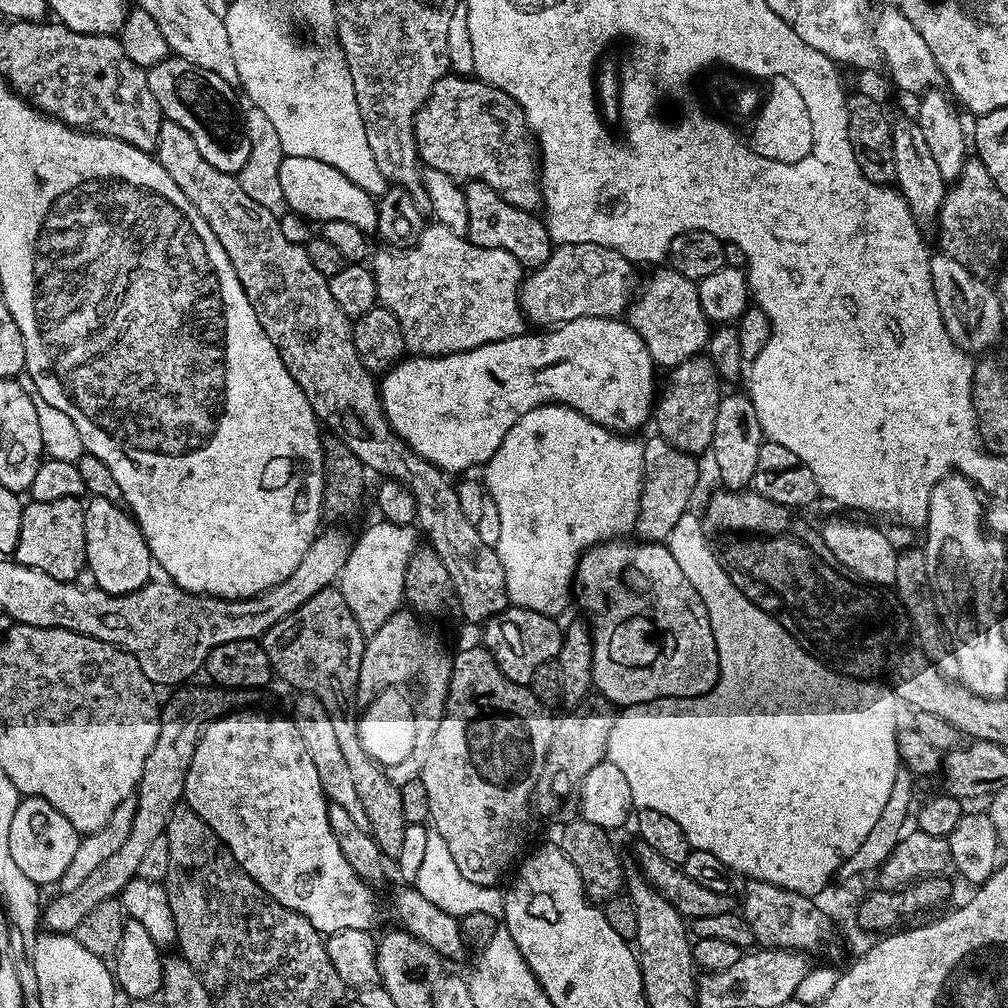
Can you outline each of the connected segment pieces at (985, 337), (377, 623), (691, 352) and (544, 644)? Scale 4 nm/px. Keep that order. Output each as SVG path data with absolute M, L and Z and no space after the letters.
M943 254L931 257L930 282L934 282L934 298L938 298L938 310L946 326L946 334L963 352L984 352L1000 340L1004 332L1004 308L997 289L988 285L987 279L975 276L966 266L954 262Z
M383 518L377 521L377 524L370 525L360 537L355 537L338 581L342 598L346 598L346 606L350 606L358 626L365 634L376 632L395 612L401 611L405 603L406 566L418 546L418 532L415 527L392 524Z
M670 266L657 267L653 272L656 273L628 305L626 322L642 338L642 342L646 342L652 361L661 369L671 370L707 349L710 321L699 302L697 281L678 274Z
M509 606L484 621L482 644L494 658L494 662L498 662L498 670L502 670L502 674L506 674L510 682L528 686L538 666L557 659L562 628L560 624L556 624L559 623L553 617L541 612Z

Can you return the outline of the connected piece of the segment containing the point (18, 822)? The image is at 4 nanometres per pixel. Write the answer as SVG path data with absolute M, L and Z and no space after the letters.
M30 796L21 799L14 812L14 820L10 824L10 855L14 858L15 865L30 878L31 882L39 886L55 885L62 878L62 874L66 874L66 866L70 866L74 850L78 850L80 838L81 833L76 832L74 826L70 826L70 822L66 822L66 818L62 818L62 814L54 810L54 806L50 806L50 802L46 802L40 796Z

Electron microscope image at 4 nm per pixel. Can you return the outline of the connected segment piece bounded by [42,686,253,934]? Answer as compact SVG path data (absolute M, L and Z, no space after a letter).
M180 686L175 689L176 692L168 700L168 705L163 705L160 714L160 729L158 738L154 742L154 750L150 750L150 758L146 758L146 766L142 766L142 778L140 785L135 790L136 809L134 810L134 822L130 825L130 838L126 838L126 843L111 858L106 858L98 870L93 870L89 876L80 883L78 887L69 892L60 892L52 901L45 903L42 908L42 924L49 933L52 934L72 934L75 933L78 922L94 910L94 906L107 900L115 900L119 897L120 892L137 877L136 871L142 863L142 858L146 854L148 847L160 836L165 835L168 831L170 814L175 804L184 800L184 787L186 786L186 774L190 770L190 762L194 758L196 744L200 740L200 735L204 733L205 726L212 720L218 719L219 716L229 715L237 710L244 710L249 707L253 693L248 690L233 690L219 686L207 686L208 688L188 688L192 686Z

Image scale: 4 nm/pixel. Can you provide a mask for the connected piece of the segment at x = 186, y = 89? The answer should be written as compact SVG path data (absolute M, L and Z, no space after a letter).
M169 54L162 62L147 69L150 90L158 102L161 113L167 119L178 122L190 138L198 145L198 150L214 170L222 170L238 174L242 166L246 166L246 157L250 155L250 138L244 136L243 115L236 116L236 92L237 89L231 84L227 84L218 74L210 74L210 70L202 70L202 66L194 66L194 62L186 62L181 56Z

